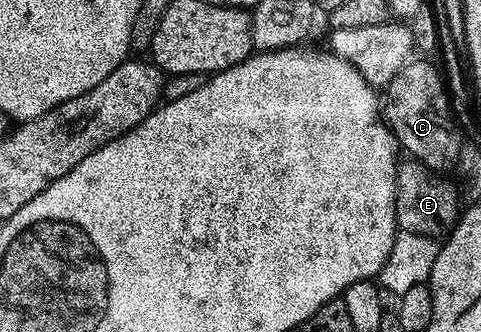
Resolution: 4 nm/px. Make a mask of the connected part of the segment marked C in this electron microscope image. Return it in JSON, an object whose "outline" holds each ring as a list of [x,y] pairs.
{"outline":[[[412,58],[405,65],[404,69],[386,85],[388,100],[386,96],[386,120],[396,136],[397,145],[404,148],[409,157],[418,164],[424,164],[427,168],[433,170],[444,170],[457,163],[462,145],[461,128],[456,123],[456,117],[453,115],[453,103],[450,99],[450,93],[446,87],[445,77],[441,69],[431,64],[432,60],[428,58]]]}

